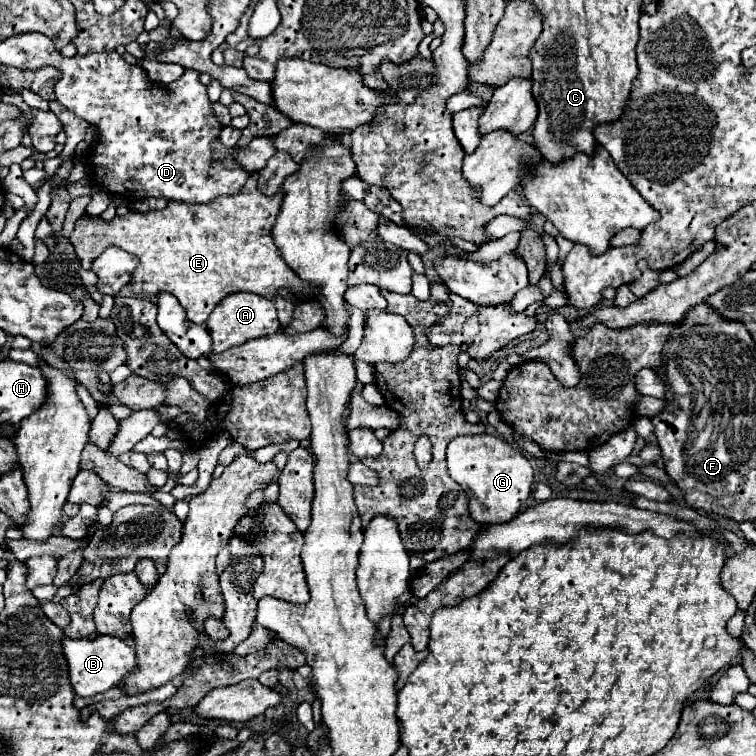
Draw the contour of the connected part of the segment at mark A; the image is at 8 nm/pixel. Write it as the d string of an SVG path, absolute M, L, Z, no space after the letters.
M238 292L238 294L226 296L212 310L212 314L206 320L206 330L212 336L212 350L220 354L224 350L228 350L232 346L240 346L252 338L276 334L280 330L280 322L278 322L276 308L270 298L264 298L264 296L258 296L252 292Z

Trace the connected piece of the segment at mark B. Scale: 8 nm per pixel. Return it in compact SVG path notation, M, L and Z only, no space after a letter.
M96 636L94 640L64 638L62 652L68 662L70 686L76 696L94 696L98 692L106 692L108 688L116 686L124 676L128 676L132 668L136 668L134 648L130 648L122 638L114 638L114 636Z

